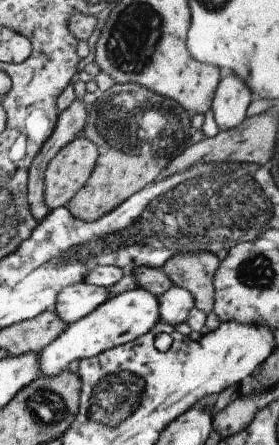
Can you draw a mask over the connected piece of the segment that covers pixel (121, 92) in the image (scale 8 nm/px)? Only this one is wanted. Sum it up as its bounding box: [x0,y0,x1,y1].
[66,82,192,221]

